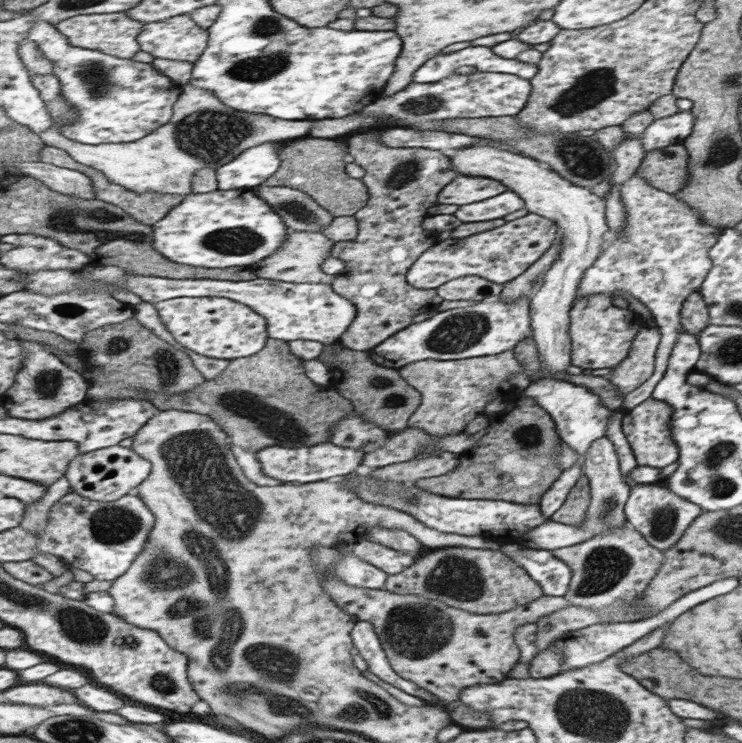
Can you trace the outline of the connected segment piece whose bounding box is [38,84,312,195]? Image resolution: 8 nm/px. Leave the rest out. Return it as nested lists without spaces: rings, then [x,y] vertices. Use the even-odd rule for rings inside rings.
[[[188,84],[184,86],[184,92],[177,102],[173,120],[141,141],[84,144],[68,138],[60,126],[53,126],[48,132],[38,135],[46,141],[47,146],[68,150],[78,162],[102,170],[112,182],[126,186],[128,190],[140,194],[160,192],[189,195],[195,192],[192,184],[200,170],[212,168],[218,171],[222,166],[240,158],[242,152],[245,153],[248,148],[288,138],[300,138],[310,132],[310,126],[312,126],[310,120],[292,122],[236,110],[222,102],[216,93]],[[166,179],[172,180],[170,182],[172,188],[166,188]]]

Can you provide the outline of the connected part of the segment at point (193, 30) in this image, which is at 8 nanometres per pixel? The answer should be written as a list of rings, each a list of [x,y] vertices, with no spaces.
[[[182,14],[165,21],[147,24],[145,32],[141,34],[142,50],[152,54],[155,59],[190,62],[195,66],[209,49],[210,32],[211,29],[204,30],[190,14]]]

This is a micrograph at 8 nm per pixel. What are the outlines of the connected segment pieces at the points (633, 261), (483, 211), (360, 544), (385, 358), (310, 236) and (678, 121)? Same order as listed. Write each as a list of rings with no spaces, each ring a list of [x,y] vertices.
[[[637,172],[629,182],[622,186],[626,207],[626,226],[620,234],[601,251],[597,262],[585,272],[581,281],[578,298],[593,297],[594,294],[616,296],[616,291],[624,290],[648,307],[657,328],[661,332],[661,342],[657,348],[656,368],[652,376],[637,389],[630,390],[624,397],[622,409],[636,409],[653,397],[657,382],[664,380],[668,372],[669,358],[674,345],[683,332],[681,311],[690,294],[699,293],[708,272],[712,268],[709,252],[720,240],[721,227],[710,226],[698,210],[688,202],[664,192],[642,178]]]
[[[508,190],[497,197],[461,206],[456,210],[454,216],[458,217],[463,223],[484,222],[504,218],[506,214],[516,212],[516,210],[524,207],[524,200],[516,192]]]
[[[362,538],[362,540],[352,544],[346,543],[345,545],[352,547],[352,552],[359,559],[381,568],[387,575],[404,572],[416,560],[413,555],[394,550],[392,547],[370,542],[366,538]]]
[[[498,296],[467,308],[439,311],[434,318],[423,319],[422,322],[409,325],[405,330],[394,334],[387,341],[375,346],[370,354],[378,366],[397,371],[400,371],[402,366],[418,361],[490,357],[515,349],[524,342],[532,334],[531,325],[532,315],[528,299],[504,303]]]
[[[289,229],[289,238],[282,245],[282,248],[278,249],[278,252],[272,254],[271,257],[266,258],[265,261],[252,266],[251,269],[257,272],[258,278],[262,279],[295,284],[332,285],[336,277],[325,274],[322,271],[322,265],[328,256],[331,256],[334,244],[323,232],[292,231]]]
[[[678,111],[676,114],[654,119],[645,130],[645,152],[660,150],[666,146],[683,143],[693,132],[696,116],[692,111]]]

